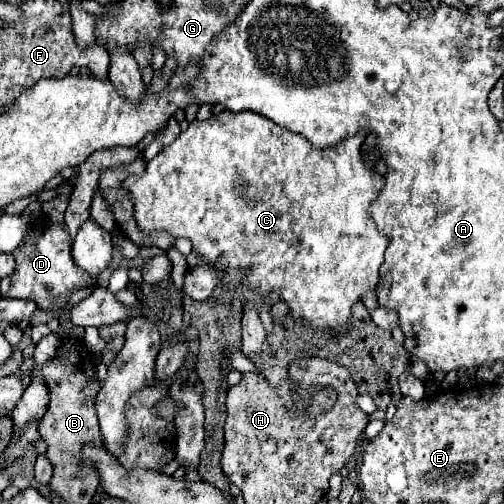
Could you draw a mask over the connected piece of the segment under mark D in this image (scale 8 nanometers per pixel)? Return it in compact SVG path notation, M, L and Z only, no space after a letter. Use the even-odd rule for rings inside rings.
M47 224L39 228L35 232L35 238L29 240L27 244L23 242L13 252L13 256L17 260L17 268L15 274L11 276L11 288L9 288L11 298L27 298L37 302L39 308L47 308L55 298L61 298L67 290L89 286L89 276L73 264L71 236L63 232L59 224L57 226Z

